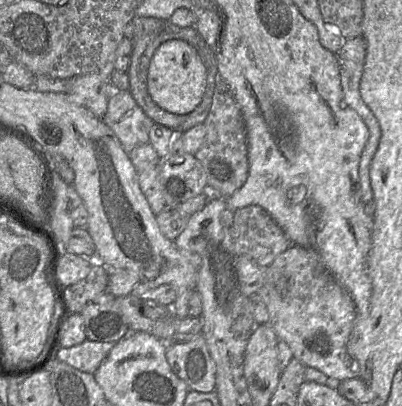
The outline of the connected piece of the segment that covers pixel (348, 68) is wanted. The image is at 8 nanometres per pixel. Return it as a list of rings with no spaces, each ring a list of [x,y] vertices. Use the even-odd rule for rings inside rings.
[[[362,36],[354,37],[346,39],[343,43],[341,49],[336,53],[337,60],[339,64],[339,71],[341,76],[341,85],[343,90],[343,97],[346,104],[354,109],[365,122],[369,129],[369,138],[368,141],[362,151],[362,155],[359,162],[359,182],[360,182],[360,193],[361,200],[363,204],[366,204],[369,201],[375,200],[374,194],[372,191],[371,183],[370,183],[370,165],[372,159],[377,151],[380,138],[381,138],[381,129],[379,122],[371,109],[366,105],[363,101],[360,94],[360,81],[363,75],[363,69],[365,64],[366,57],[366,41]]]

